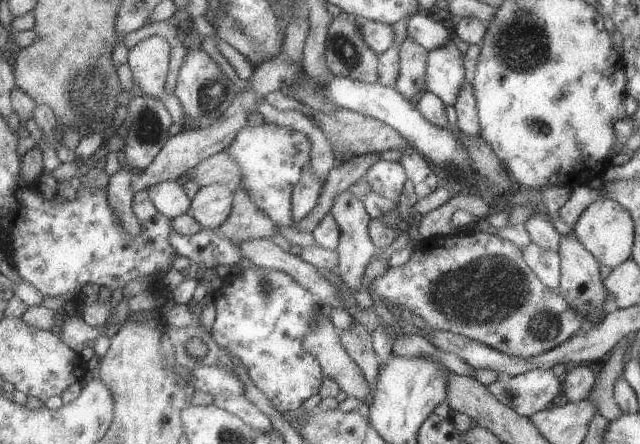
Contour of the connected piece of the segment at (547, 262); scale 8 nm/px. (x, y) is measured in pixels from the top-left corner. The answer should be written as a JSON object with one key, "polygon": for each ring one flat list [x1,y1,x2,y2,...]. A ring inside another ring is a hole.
{"polygon":[[533,242,520,248,525,263,533,271,533,275,539,278,539,281,555,289,560,280,560,257,556,251,544,250]]}

